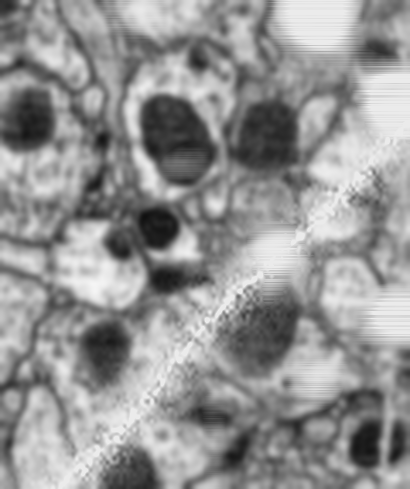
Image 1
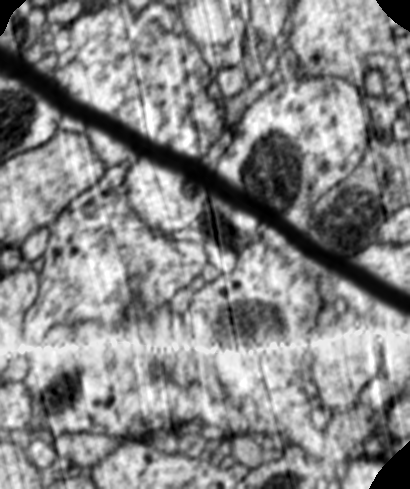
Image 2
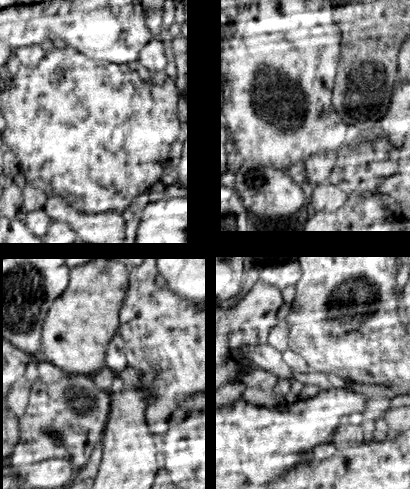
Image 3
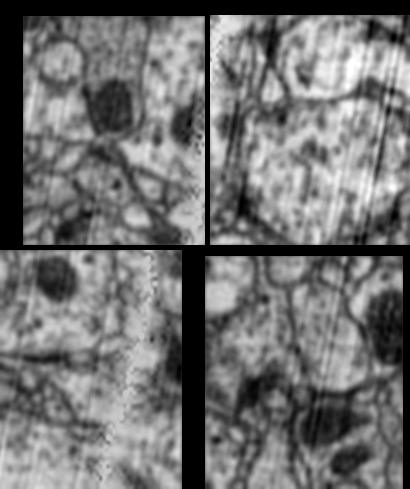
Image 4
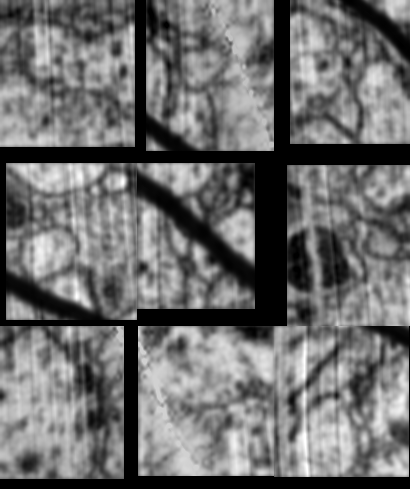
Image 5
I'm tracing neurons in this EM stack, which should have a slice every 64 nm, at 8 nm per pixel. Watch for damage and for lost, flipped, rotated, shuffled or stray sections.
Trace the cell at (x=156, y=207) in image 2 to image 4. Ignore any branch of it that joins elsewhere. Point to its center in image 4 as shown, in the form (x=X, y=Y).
(x=217, y=270)

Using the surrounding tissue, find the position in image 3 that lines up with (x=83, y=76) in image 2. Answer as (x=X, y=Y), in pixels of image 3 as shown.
(x=30, y=140)

